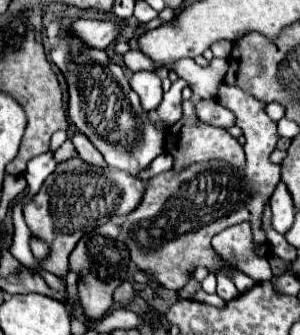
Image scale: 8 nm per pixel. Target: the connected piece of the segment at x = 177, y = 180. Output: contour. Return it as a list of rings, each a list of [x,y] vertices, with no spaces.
[[[221,83],[221,87],[217,89],[217,101],[223,107],[227,107],[229,111],[233,111],[235,125],[241,129],[241,133],[245,137],[245,145],[243,145],[245,159],[247,159],[245,167],[239,169],[239,167],[229,167],[229,163],[213,161],[213,163],[195,163],[193,167],[187,167],[181,173],[173,173],[173,171],[159,173],[147,181],[145,195],[143,195],[139,207],[133,209],[127,215],[125,223],[121,225],[121,239],[129,247],[131,259],[137,263],[137,267],[141,271],[153,275],[163,287],[167,287],[171,291],[179,291],[181,287],[185,287],[191,271],[195,271],[197,267],[205,267],[207,271],[215,273],[221,265],[229,265],[229,261],[225,261],[211,247],[211,237],[217,235],[217,231],[227,229],[237,223],[243,223],[243,221],[251,221],[255,247],[259,247],[267,241],[265,231],[261,227],[263,211],[265,211],[265,205],[271,199],[275,187],[281,181],[281,165],[273,165],[269,159],[269,155],[277,149],[277,141],[279,141],[277,121],[269,119],[269,115],[265,113],[265,103],[261,103],[259,99],[249,95],[249,91],[243,91],[243,89],[227,85],[227,83]]]

